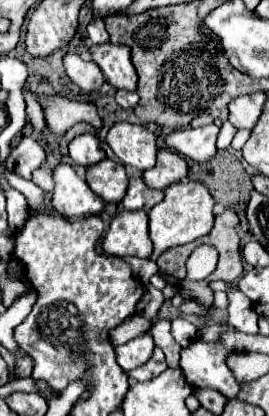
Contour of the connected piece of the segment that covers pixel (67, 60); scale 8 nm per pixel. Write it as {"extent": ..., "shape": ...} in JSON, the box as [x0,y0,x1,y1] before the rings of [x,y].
{"extent":[63,53,103,91],"shape":[[[67,53],[63,57],[63,65],[65,65],[65,73],[69,75],[69,79],[81,89],[81,91],[97,91],[101,87],[103,73],[101,69],[93,63],[93,61],[83,61],[77,53]]]}

